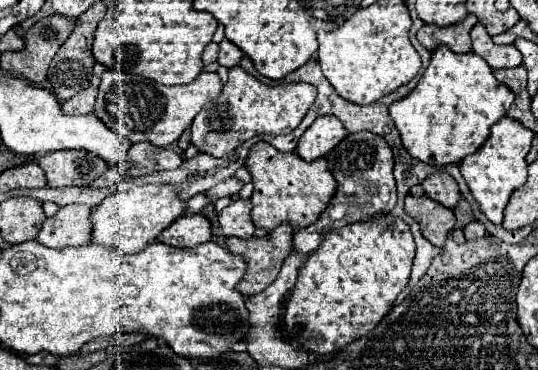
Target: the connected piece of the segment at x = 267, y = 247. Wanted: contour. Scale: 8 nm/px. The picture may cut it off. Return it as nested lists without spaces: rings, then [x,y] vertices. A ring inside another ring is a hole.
[[[281,224],[263,238],[253,236],[253,238],[229,238],[227,240],[229,252],[241,254],[247,262],[247,272],[245,272],[243,280],[239,282],[239,288],[237,288],[237,290],[241,290],[241,294],[245,294],[245,296],[259,294],[277,278],[285,258],[293,252],[293,232],[295,232],[295,228],[291,224]]]

